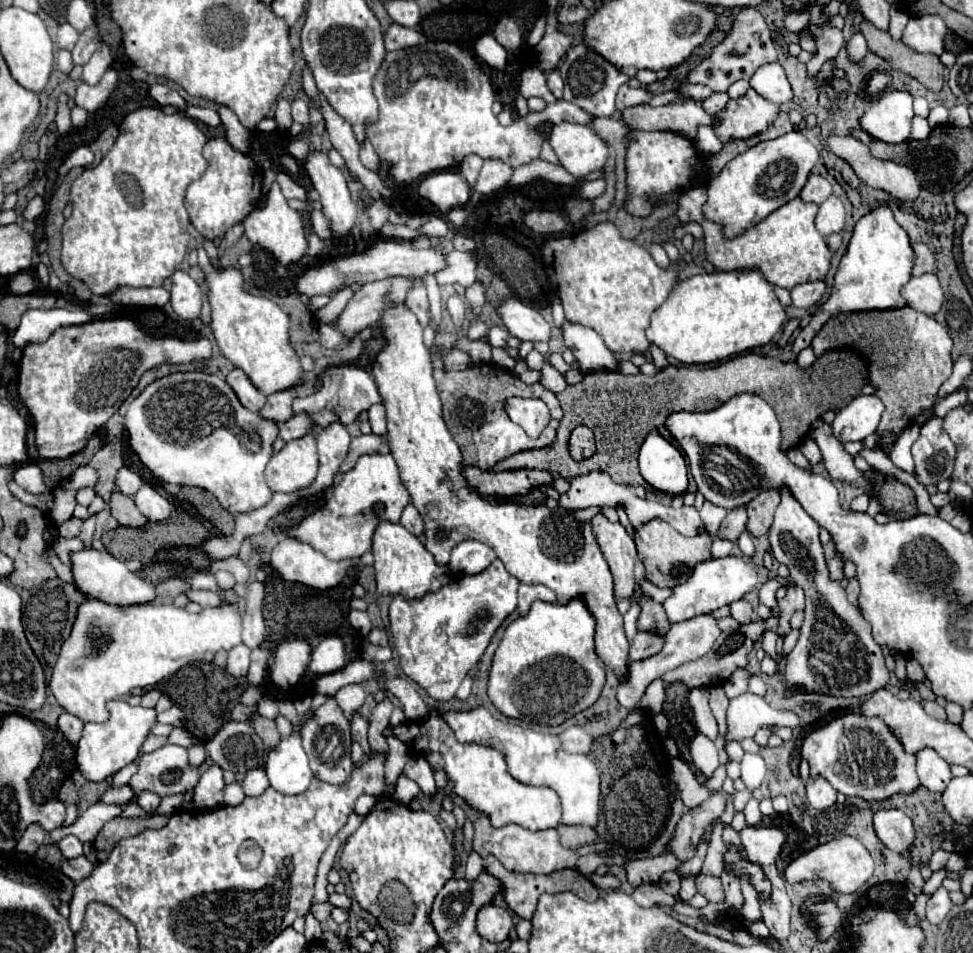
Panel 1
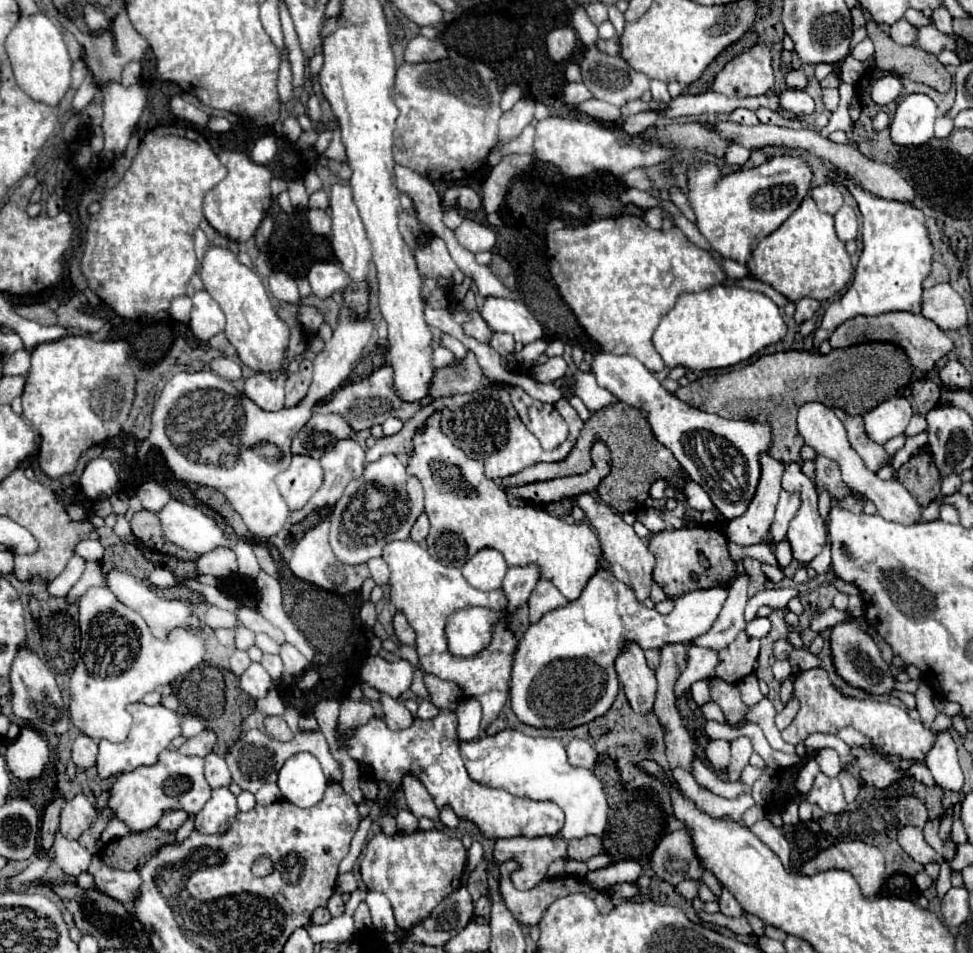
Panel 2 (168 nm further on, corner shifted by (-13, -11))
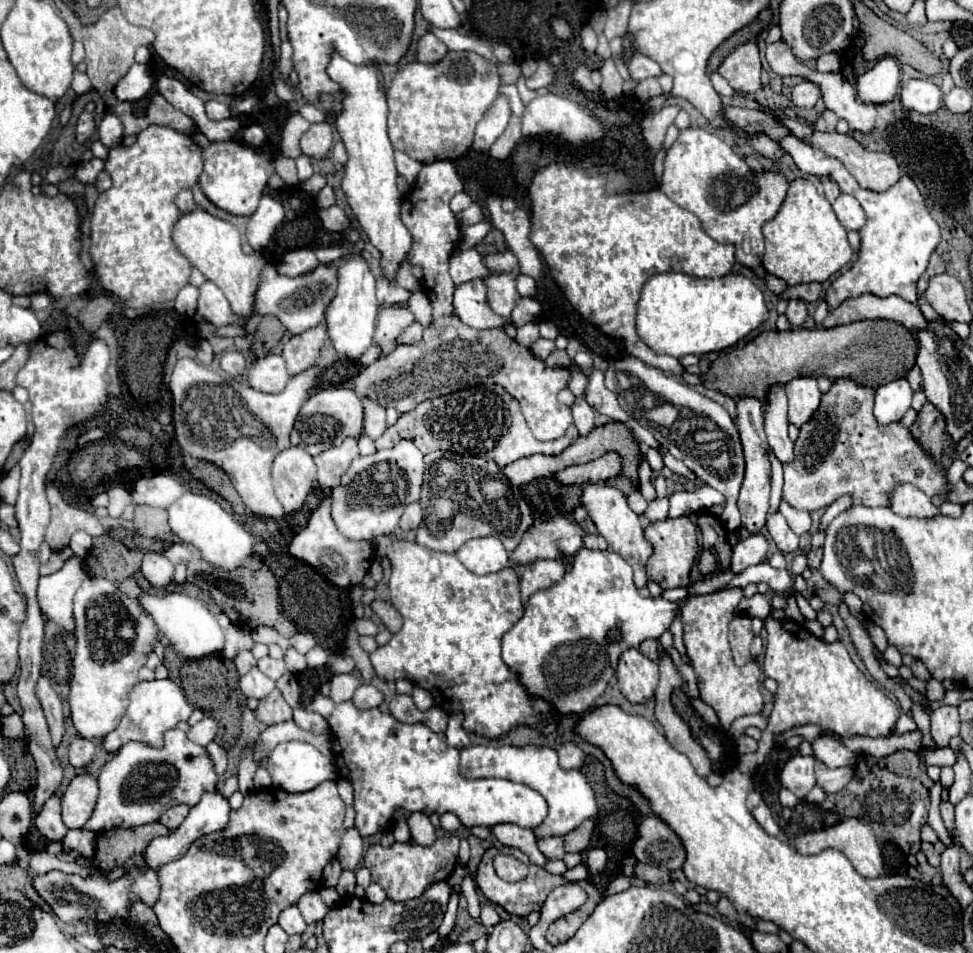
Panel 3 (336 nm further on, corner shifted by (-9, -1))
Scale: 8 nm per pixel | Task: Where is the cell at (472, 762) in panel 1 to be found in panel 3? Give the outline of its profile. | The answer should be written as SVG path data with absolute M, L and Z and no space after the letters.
M317 692L313 700L307 704L309 712L321 714L331 726L331 744L335 754L335 764L341 778L347 778L353 786L353 808L355 808L355 828L361 836L371 836L379 830L389 828L391 818L397 808L409 812L423 812L423 814L437 814L443 816L445 812L457 814L463 826L495 826L501 822L511 822L521 828L537 828L547 816L547 802L535 790L527 788L525 784L517 784L511 780L499 778L481 778L481 780L467 780L459 776L459 750L447 746L445 734L431 732L425 724L405 724L399 722L393 714L385 714L379 708L359 710L353 700L347 702L333 702L329 696Z

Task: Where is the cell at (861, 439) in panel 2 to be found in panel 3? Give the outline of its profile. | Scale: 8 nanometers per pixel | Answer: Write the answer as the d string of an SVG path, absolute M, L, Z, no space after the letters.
M835 378L831 384L831 390L821 396L821 404L811 416L809 422L805 422L799 428L799 438L795 440L795 458L793 462L785 464L785 486L783 486L783 498L797 510L819 510L829 504L833 504L843 494L849 494L853 504L861 506L889 506L891 504L891 492L897 484L909 482L923 490L927 496L941 496L951 490L947 482L947 470L941 468L935 458L921 448L921 444L911 436L909 428L905 428L901 422L893 424L879 424L873 416L873 398L875 390L869 386L861 386L851 378Z

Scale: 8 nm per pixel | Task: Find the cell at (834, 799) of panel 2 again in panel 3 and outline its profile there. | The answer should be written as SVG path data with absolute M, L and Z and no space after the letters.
M815 762L817 786L821 786L827 794L835 794L847 786L853 778L853 768L827 768L823 762Z

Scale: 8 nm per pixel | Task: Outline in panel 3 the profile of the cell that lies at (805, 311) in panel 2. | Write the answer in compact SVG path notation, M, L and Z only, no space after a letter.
M789 300L785 316L793 328L801 328L805 318L807 318L807 304L803 300Z

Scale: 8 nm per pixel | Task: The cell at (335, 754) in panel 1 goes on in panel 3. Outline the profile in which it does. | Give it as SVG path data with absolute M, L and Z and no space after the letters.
M363 684L355 690L355 696L353 696L353 702L357 708L375 708L383 702L383 692L379 688L375 688L373 684Z

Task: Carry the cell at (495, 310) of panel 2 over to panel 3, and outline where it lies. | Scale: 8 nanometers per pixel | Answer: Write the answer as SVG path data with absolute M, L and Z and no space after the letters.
M469 280L455 286L455 314L471 328L501 328L503 318L495 316L487 306L487 286L483 280Z

